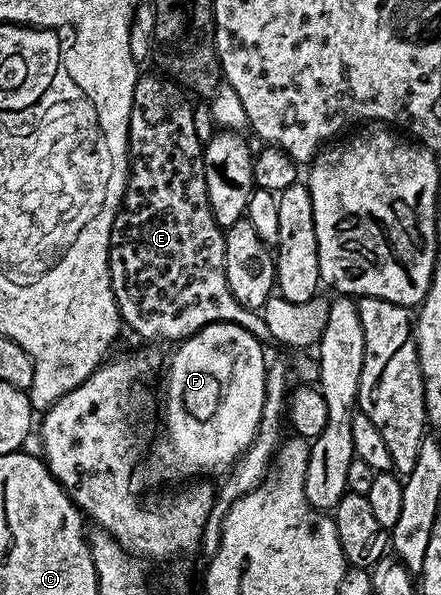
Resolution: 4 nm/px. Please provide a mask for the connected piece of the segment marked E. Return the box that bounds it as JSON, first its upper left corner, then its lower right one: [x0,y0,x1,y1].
[110,72,273,345]

